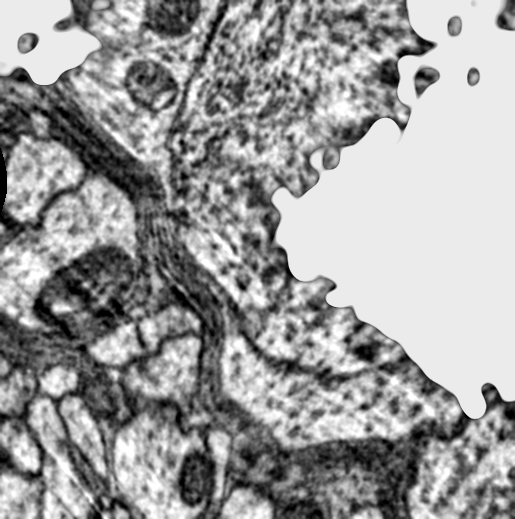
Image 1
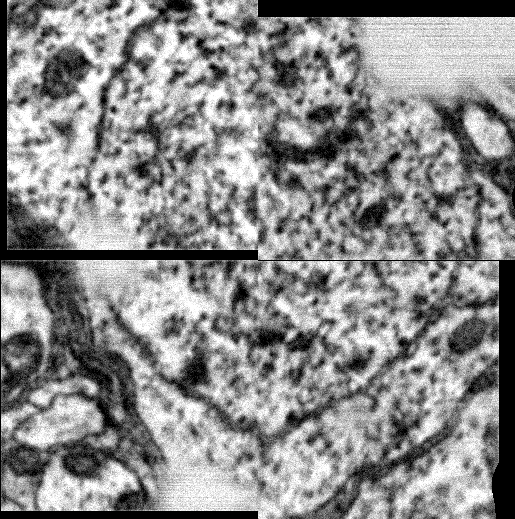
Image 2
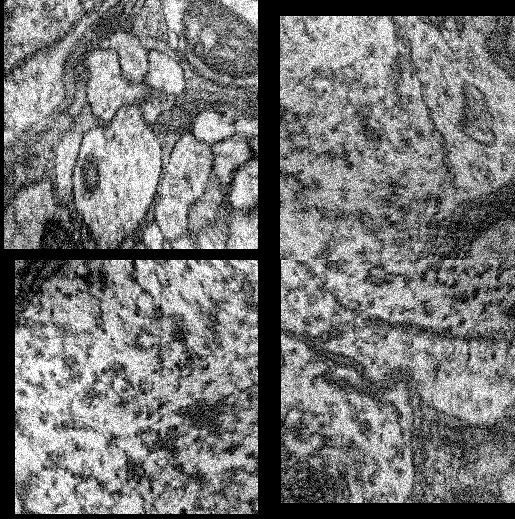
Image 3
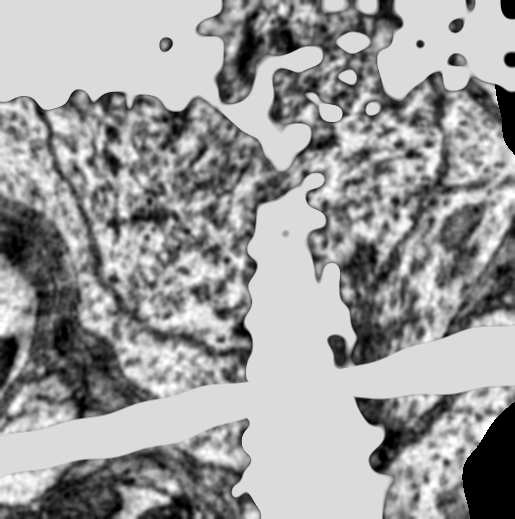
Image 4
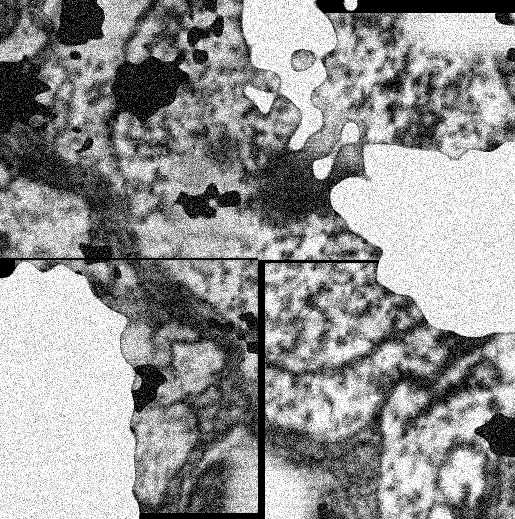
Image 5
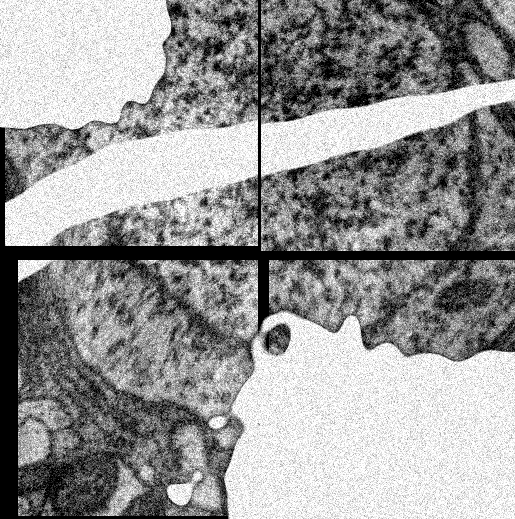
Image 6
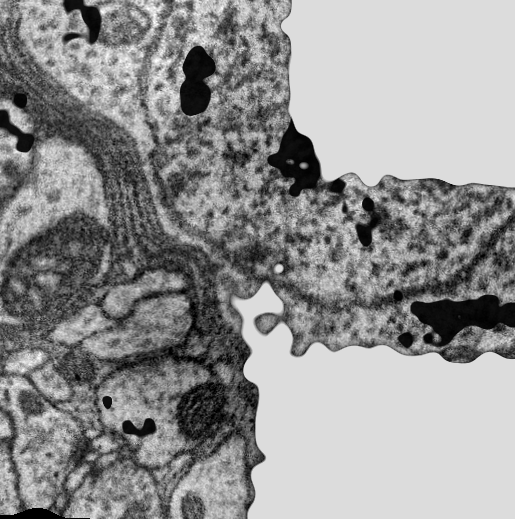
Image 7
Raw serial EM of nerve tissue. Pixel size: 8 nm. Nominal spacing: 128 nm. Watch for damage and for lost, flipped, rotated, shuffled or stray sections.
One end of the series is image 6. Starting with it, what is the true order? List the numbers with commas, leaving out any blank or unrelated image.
6, 4, 2, 7, 1, 3, 5

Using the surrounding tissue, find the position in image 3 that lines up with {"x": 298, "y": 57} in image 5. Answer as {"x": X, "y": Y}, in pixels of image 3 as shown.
{"x": 240, "y": 319}

